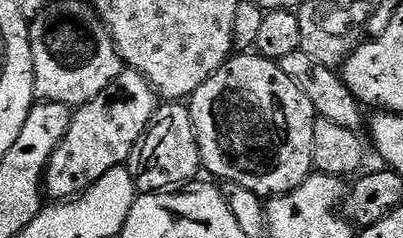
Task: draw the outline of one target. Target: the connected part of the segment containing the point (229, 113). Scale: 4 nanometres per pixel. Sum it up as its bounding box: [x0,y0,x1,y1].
[187,52,317,200]

